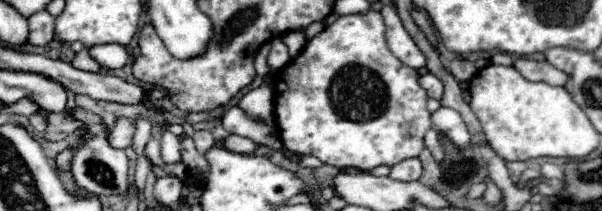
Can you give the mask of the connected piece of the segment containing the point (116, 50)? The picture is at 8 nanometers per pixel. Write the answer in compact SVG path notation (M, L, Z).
M116 43L90 47L90 55L98 61L98 65L102 69L120 69L130 61L128 49L122 45L116 45Z

